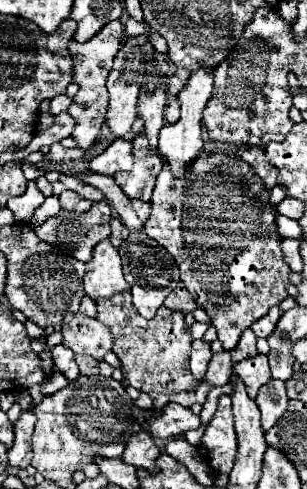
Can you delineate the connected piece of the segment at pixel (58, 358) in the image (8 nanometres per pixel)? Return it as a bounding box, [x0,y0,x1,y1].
[50,345,80,381]

